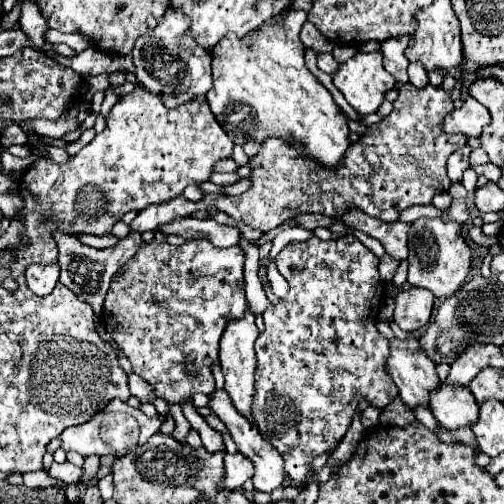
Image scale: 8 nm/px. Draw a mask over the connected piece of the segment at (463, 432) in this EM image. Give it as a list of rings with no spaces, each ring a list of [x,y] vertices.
[[[440,428],[440,430],[438,430],[438,436],[440,436],[440,440],[444,440],[446,444],[468,444],[474,452],[480,450],[480,448],[476,448],[476,438],[474,438],[474,434],[472,434],[470,428],[460,428],[460,430]]]

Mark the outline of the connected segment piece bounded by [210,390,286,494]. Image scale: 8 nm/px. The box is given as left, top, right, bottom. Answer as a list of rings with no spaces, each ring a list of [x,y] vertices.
[[[214,390],[214,392],[212,392],[210,410],[226,424],[226,428],[228,428],[230,434],[232,434],[232,440],[234,440],[236,446],[238,446],[238,452],[242,452],[244,456],[248,456],[248,458],[254,462],[254,468],[256,468],[256,472],[254,472],[254,476],[252,476],[254,488],[260,490],[260,492],[266,492],[266,494],[270,494],[270,492],[276,490],[276,488],[282,488],[282,486],[284,486],[286,472],[284,472],[284,464],[282,464],[284,460],[282,460],[280,452],[272,450],[270,444],[260,436],[258,428],[256,428],[254,424],[248,424],[248,420],[236,412],[236,408],[232,406],[230,396],[228,396],[226,390]]]

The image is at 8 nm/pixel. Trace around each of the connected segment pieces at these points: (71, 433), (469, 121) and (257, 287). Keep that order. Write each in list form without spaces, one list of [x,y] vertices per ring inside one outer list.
[[[100,414],[94,416],[92,420],[88,420],[86,424],[80,426],[72,426],[66,428],[60,434],[60,448],[64,452],[78,452],[82,456],[108,456],[108,454],[116,454],[114,448],[110,448],[98,434],[100,430]]]
[[[470,98],[444,118],[444,132],[480,136],[482,128],[490,122],[490,112],[478,100]]]
[[[244,237],[240,239],[241,248],[246,252],[246,264],[244,264],[244,290],[246,290],[246,300],[250,310],[260,316],[264,310],[270,306],[270,300],[266,298],[266,292],[262,288],[262,282],[258,278],[258,268],[260,268],[260,256],[258,256],[258,246],[248,242]]]

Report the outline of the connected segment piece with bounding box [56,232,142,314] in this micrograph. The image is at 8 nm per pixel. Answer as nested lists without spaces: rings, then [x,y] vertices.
[[[56,232],[56,244],[58,244],[58,264],[60,264],[60,282],[70,288],[80,300],[92,304],[94,312],[102,312],[102,302],[104,302],[104,296],[110,288],[110,282],[112,282],[112,276],[114,272],[126,264],[132,256],[136,256],[140,244],[142,244],[142,236],[138,232],[130,232],[126,238],[122,238],[116,246],[112,248],[104,248],[104,250],[98,250],[98,248],[92,248],[92,246],[86,246],[82,244],[80,240],[76,240],[74,236],[68,236],[64,232]]]

